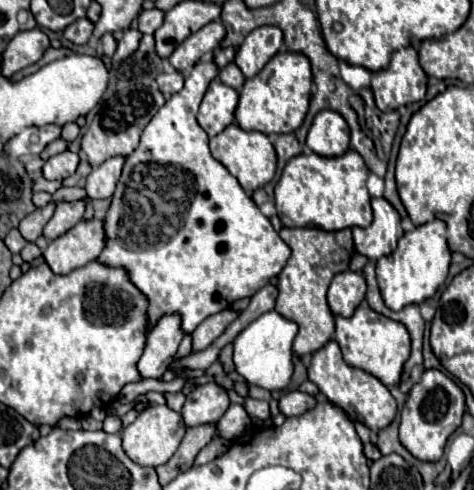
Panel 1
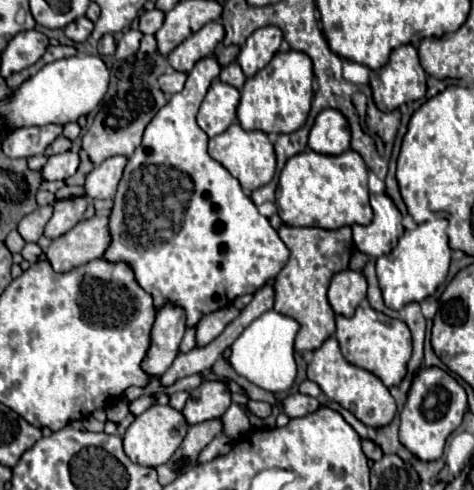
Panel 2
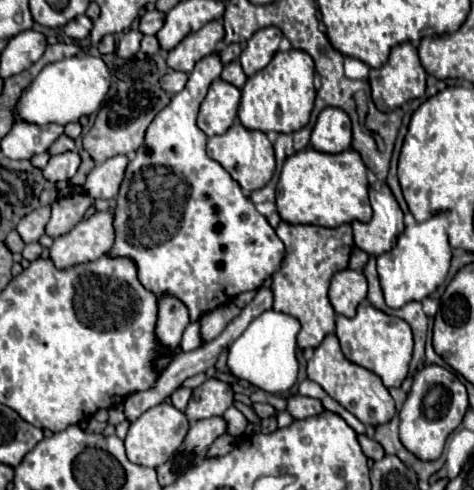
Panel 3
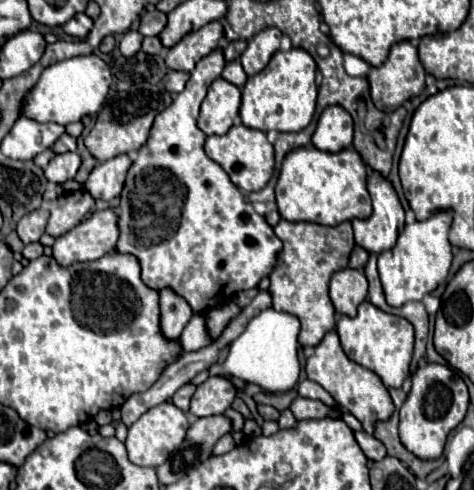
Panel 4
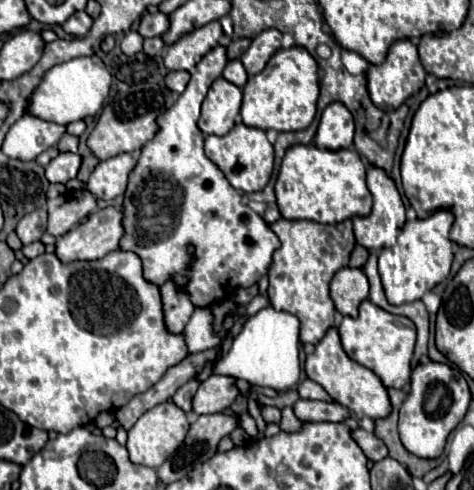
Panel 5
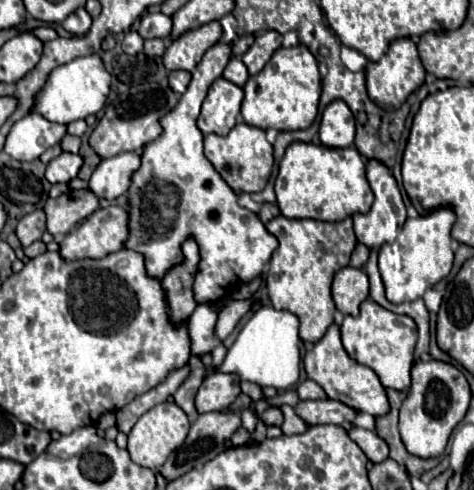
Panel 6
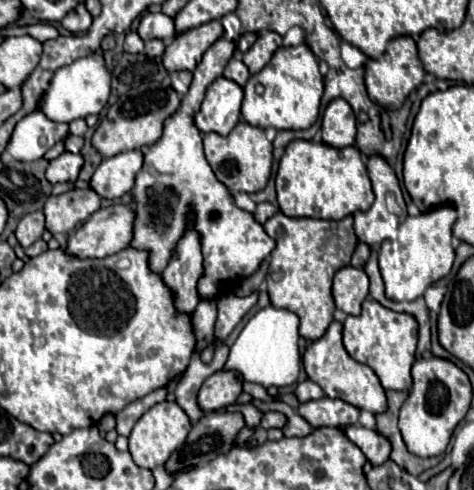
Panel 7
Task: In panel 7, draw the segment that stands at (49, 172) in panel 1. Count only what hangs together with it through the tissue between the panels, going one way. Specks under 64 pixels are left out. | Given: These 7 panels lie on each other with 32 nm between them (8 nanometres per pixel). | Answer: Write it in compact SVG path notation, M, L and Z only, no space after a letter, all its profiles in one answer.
M62 152L58 158L50 160L46 168L46 178L56 184L56 182L74 182L78 178L78 172L82 168L84 160L80 154L72 152Z

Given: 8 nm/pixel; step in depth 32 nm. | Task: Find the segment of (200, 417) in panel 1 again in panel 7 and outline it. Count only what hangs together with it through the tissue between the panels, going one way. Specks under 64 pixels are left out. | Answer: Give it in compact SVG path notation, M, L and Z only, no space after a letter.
M214 372L208 376L198 392L198 406L202 412L214 412L236 402L242 394L242 378L236 372Z

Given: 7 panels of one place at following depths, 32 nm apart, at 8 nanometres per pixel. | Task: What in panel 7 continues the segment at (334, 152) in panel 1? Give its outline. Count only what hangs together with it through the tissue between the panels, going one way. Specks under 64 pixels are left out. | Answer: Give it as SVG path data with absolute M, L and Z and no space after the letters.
M336 98L328 104L322 116L322 142L332 148L352 146L356 140L356 118L350 104Z

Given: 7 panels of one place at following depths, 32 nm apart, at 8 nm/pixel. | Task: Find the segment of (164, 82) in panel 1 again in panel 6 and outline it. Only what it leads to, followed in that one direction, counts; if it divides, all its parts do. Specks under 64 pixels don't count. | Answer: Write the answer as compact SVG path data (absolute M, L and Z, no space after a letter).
M186 70L170 72L170 74L168 74L168 84L170 84L170 88L172 88L174 92L182 94L182 92L188 88L188 84L190 84L190 72L186 72Z

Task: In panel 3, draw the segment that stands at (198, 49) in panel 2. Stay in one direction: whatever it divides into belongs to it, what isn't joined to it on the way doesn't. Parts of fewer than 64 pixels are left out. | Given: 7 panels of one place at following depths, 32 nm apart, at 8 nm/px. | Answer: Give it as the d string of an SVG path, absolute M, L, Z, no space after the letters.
M220 20L208 22L206 26L202 26L198 32L188 34L174 50L168 52L168 66L180 72L192 72L194 64L212 54L216 44L224 38L224 26Z

